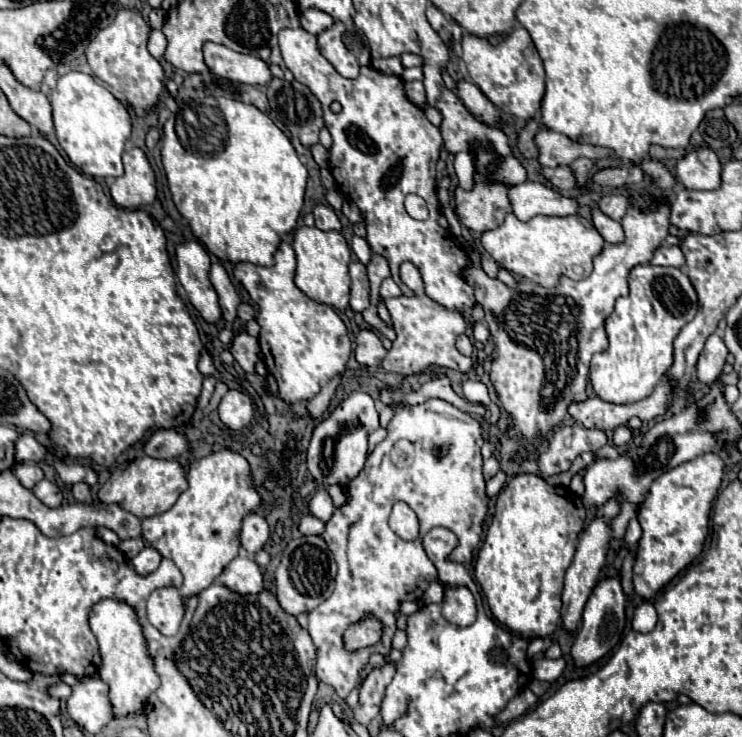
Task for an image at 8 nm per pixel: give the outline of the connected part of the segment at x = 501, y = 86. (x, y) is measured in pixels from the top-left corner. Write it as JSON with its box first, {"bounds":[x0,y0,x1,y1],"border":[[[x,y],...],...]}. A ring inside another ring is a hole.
{"bounds":[463,26,545,120],"border":[[[517,26],[497,46],[491,46],[487,40],[467,34],[463,38],[463,62],[471,80],[501,112],[521,120],[531,120],[541,112],[541,98],[545,96],[543,62],[537,54],[537,48],[533,46],[529,32],[523,26]]]}

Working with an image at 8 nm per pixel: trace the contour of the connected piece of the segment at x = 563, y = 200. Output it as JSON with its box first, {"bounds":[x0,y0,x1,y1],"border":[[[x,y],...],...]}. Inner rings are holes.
{"bounds":[509,182,579,220],"border":[[[523,182],[509,188],[509,198],[513,214],[519,220],[529,220],[533,216],[577,216],[579,202],[575,198],[563,196],[541,182]]]}

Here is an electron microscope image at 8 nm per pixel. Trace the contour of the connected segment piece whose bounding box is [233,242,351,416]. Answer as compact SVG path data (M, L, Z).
M281 242L277 262L271 268L241 262L235 266L233 274L257 306L255 320L261 326L261 354L279 384L279 398L295 404L297 414L309 414L317 402L317 416L323 414L335 396L351 354L343 320L331 306L313 302L295 286L295 252L289 242Z

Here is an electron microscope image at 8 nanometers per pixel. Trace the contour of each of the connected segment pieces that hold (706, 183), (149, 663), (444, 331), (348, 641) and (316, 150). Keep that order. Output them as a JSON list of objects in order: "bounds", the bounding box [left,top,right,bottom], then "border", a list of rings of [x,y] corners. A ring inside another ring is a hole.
[{"bounds":[675,146,721,190],"border":[[[701,146],[677,162],[675,176],[689,190],[717,190],[721,186],[721,164],[713,150]]]},{"bounds":[89,600,159,716],"border":[[[101,600],[93,606],[89,614],[89,626],[99,642],[101,648],[101,670],[99,676],[103,682],[109,684],[109,698],[113,704],[115,716],[127,716],[141,708],[145,708],[147,698],[159,686],[159,676],[153,666],[153,658],[149,656],[147,642],[137,622],[135,610],[127,602],[117,600]]]},{"bounds":[383,296,475,376],"border":[[[417,296],[417,298],[383,298],[391,320],[393,330],[397,338],[391,344],[391,350],[387,352],[383,360],[383,368],[389,372],[397,372],[403,376],[425,372],[433,366],[457,370],[461,374],[469,374],[475,366],[475,360],[471,356],[463,356],[455,348],[455,340],[459,334],[467,330],[467,322],[459,310],[445,310],[443,306],[437,306],[429,296]]]},{"bounds":[345,618,381,652],"border":[[[363,618],[361,622],[355,622],[353,626],[349,626],[349,630],[345,630],[345,650],[355,652],[367,646],[373,646],[381,640],[381,622],[377,622],[377,618]]]},{"bounds":[311,143,329,168],"border":[[[320,143],[311,147],[311,153],[313,159],[320,168],[328,167],[327,165],[329,165],[329,154],[327,149],[325,149]]]}]

